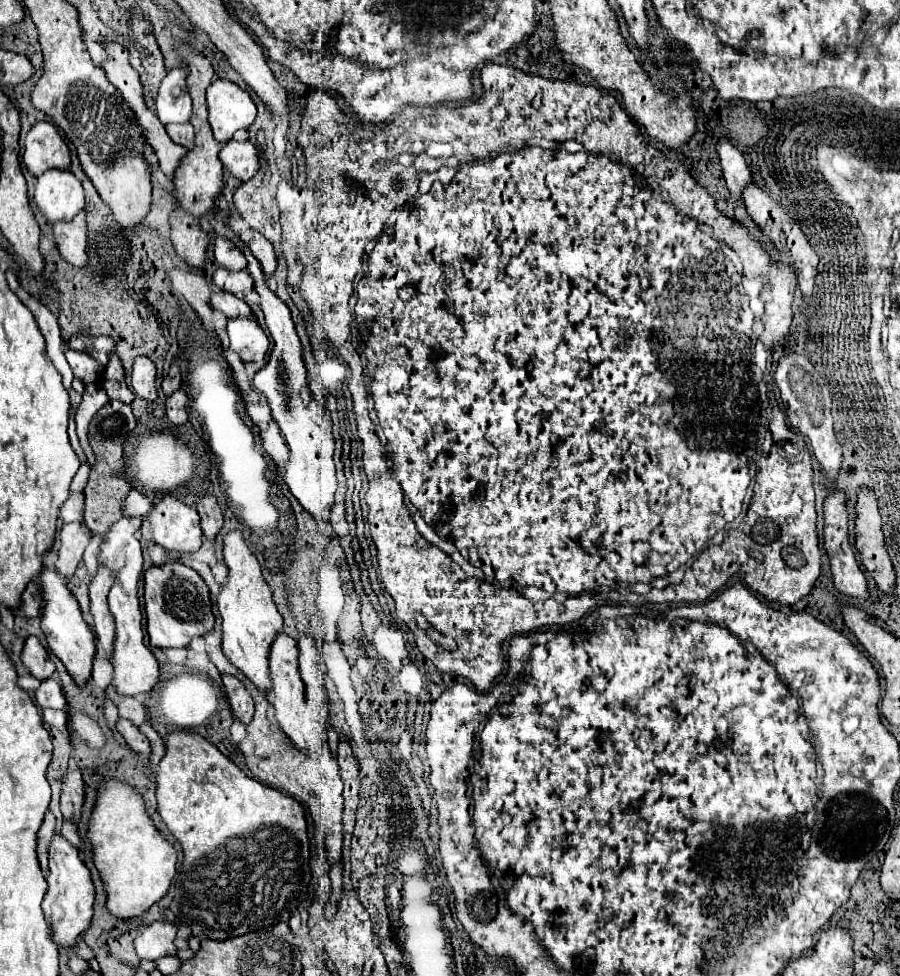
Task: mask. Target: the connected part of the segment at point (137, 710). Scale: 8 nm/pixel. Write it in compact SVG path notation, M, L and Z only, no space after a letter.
M108 687L108 697L116 703L116 707L120 709L120 717L126 717L128 721L132 721L136 727L146 723L148 721L148 715L146 715L146 707L140 705L140 701L136 701L134 697L122 697L122 695L116 695L110 687Z

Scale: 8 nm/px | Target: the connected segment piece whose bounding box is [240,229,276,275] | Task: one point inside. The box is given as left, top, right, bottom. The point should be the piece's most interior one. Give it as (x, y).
(261, 249)

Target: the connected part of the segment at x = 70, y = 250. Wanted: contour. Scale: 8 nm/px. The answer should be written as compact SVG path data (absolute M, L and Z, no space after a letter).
M78 213L72 221L54 223L54 237L60 255L76 265L84 267L88 263L88 241L86 241L86 213Z

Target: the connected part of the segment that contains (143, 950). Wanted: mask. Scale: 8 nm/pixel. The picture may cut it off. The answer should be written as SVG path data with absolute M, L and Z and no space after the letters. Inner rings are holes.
M154 921L136 941L136 953L140 959L160 959L164 955L176 955L178 949L174 945L178 927L168 921Z

